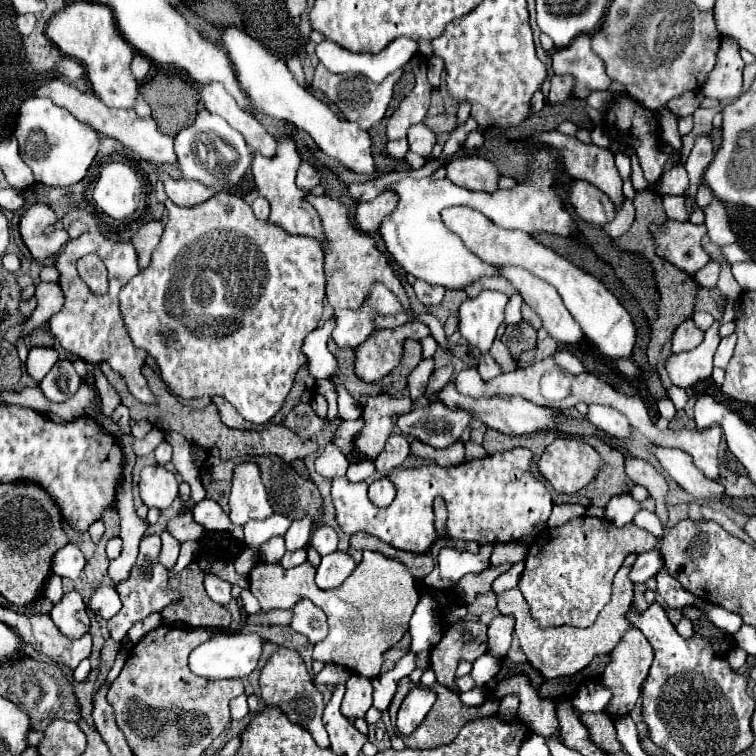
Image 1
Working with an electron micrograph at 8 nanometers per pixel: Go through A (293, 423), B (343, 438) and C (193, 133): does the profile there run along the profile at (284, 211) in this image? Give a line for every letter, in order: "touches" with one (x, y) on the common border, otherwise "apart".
A: apart
B: apart
C: touches (251, 162)

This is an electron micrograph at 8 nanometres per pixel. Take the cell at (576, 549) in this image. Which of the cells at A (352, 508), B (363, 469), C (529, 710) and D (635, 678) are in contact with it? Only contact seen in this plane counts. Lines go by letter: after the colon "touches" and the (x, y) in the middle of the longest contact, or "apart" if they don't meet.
A: touches (535, 538)
B: apart
C: apart
D: apart

